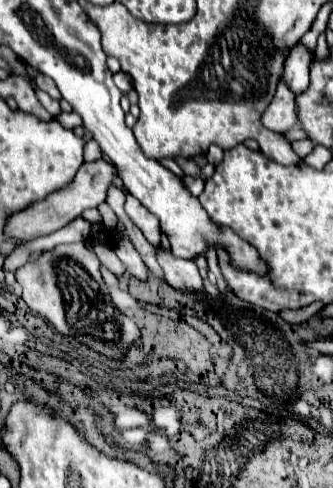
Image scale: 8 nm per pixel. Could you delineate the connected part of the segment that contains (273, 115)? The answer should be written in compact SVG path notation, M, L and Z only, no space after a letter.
M278 83L274 99L262 115L264 127L268 127L270 131L276 131L276 133L284 133L284 131L292 129L296 125L294 97L296 95L284 83Z

